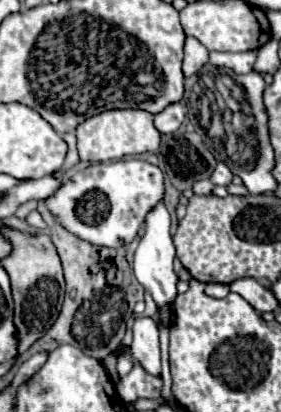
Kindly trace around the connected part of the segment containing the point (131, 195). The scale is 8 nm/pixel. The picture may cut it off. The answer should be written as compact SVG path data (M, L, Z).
M141 159L111 161L89 165L67 181L45 199L45 207L69 233L99 247L123 247L129 245L149 211L157 207L165 197L163 171Z

